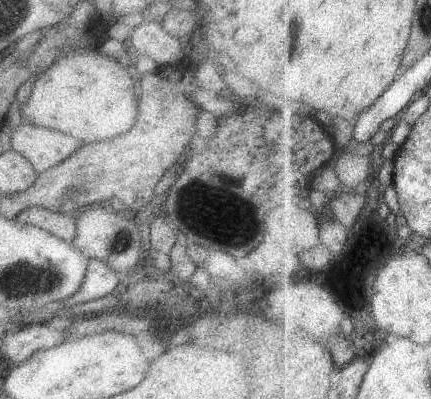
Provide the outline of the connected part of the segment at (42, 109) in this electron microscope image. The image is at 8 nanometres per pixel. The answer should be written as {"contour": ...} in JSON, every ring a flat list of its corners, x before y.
{"contour":[[94,48,86,53,76,53,54,59,54,62,33,82,28,100,20,106,22,122,52,128,72,136,76,142,98,142,106,138,114,138,126,132,136,116,136,76,118,61,104,55]]}

